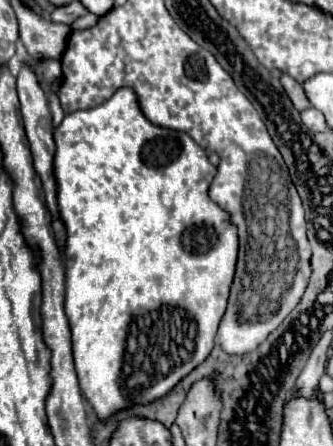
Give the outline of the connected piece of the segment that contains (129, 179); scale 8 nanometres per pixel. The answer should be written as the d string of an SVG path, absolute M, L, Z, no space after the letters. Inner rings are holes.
M128 87L118 89L108 101L88 109L68 113L60 127L54 131L56 155L54 155L54 177L58 183L58 207L60 217L66 225L66 317L70 317L70 329L74 339L74 365L86 399L100 419L108 419L122 407L132 403L150 403L164 397L182 377L186 377L196 365L200 365L214 347L218 323L226 311L230 285L234 279L234 267L238 261L238 229L230 223L230 215L218 207L208 195L210 179L216 177L218 169L210 163L206 151L190 139L190 135L180 131L170 131L150 123L140 107L136 93Z

